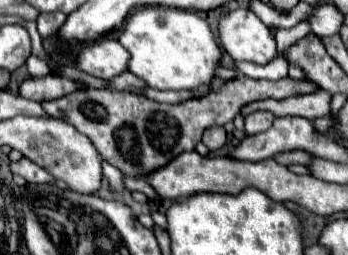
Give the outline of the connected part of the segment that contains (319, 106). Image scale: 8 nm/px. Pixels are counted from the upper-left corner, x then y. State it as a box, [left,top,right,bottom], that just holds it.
[240,89,332,121]

